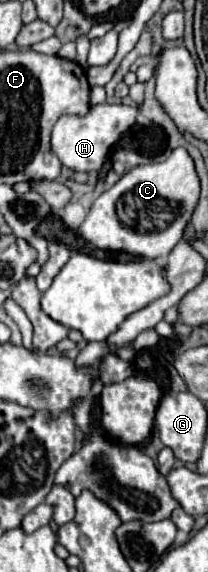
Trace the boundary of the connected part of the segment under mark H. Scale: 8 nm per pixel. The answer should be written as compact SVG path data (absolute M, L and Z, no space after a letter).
M102 103L92 105L84 117L62 115L52 129L52 153L72 171L100 171L110 149L118 143L122 133L136 125L136 117L142 113L136 105L126 103Z

